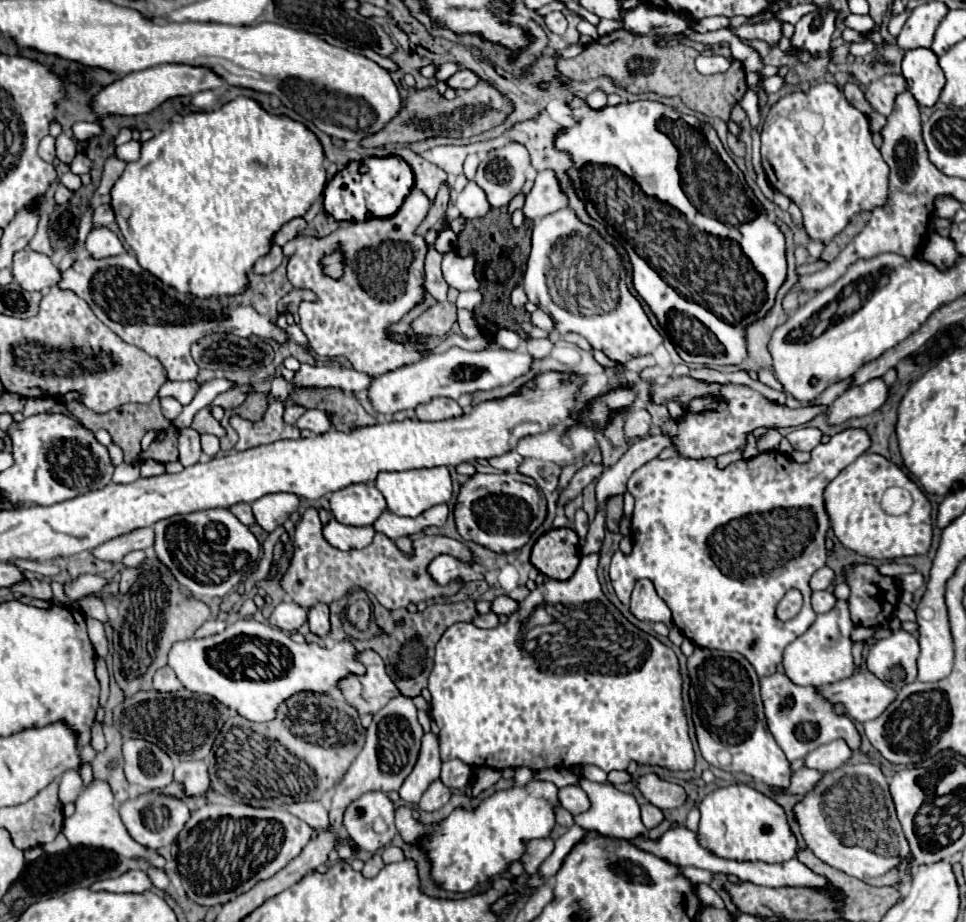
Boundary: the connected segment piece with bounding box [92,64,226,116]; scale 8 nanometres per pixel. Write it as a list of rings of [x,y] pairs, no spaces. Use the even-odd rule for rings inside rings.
[[[158,64],[140,72],[132,72],[122,76],[120,80],[112,82],[106,86],[94,100],[92,108],[96,110],[98,116],[108,116],[108,114],[126,114],[126,116],[136,116],[136,114],[148,114],[156,106],[160,106],[164,100],[174,98],[174,96],[190,96],[200,90],[216,90],[222,88],[226,82],[220,76],[214,76],[210,68],[194,68],[188,64]]]

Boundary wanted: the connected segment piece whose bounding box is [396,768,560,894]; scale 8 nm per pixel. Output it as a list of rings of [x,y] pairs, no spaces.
[[[518,768],[512,788],[494,792],[474,810],[454,808],[448,818],[434,824],[422,824],[412,818],[408,806],[400,806],[396,810],[396,828],[406,844],[418,846],[426,852],[434,884],[448,892],[468,894],[478,884],[508,872],[512,862],[522,860],[530,840],[550,838],[556,826],[558,806],[558,788],[552,782],[536,780],[532,770]]]

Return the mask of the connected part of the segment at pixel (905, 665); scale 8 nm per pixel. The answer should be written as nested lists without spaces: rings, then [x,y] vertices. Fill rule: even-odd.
[[[896,630],[892,636],[882,638],[870,646],[866,666],[884,684],[900,690],[902,686],[916,680],[916,658],[918,640],[904,630]]]

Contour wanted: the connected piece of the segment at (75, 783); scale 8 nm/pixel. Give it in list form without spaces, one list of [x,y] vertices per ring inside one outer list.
[[[68,770],[62,774],[60,778],[60,802],[62,804],[68,804],[68,802],[74,802],[78,798],[78,794],[82,792],[82,780],[80,776],[74,772],[74,770]]]

